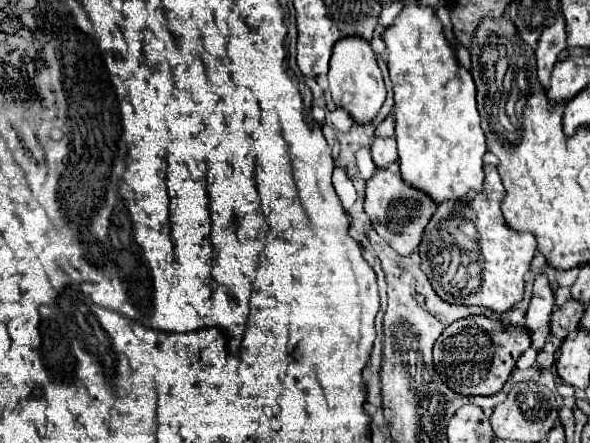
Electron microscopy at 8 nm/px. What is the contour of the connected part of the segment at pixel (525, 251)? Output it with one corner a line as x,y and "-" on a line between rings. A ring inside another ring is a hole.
484,164
484,174
484,190
480,194
466,196
458,204
448,202
436,208
418,246
422,258
420,268
444,302
484,306
502,314
522,300
526,272
530,272
530,262
536,252
536,240
532,234
514,232
504,224
500,210
504,186
498,170
492,164
-
470,204
474,212
468,212

